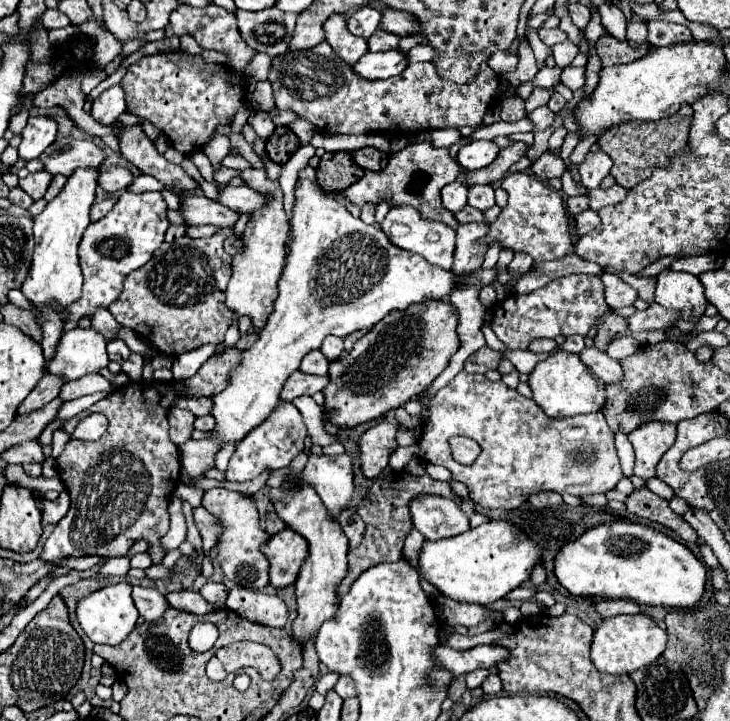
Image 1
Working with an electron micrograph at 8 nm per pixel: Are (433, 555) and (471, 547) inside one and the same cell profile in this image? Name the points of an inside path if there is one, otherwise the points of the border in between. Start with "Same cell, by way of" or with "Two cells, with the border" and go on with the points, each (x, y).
Same cell, by way of (452, 550)

